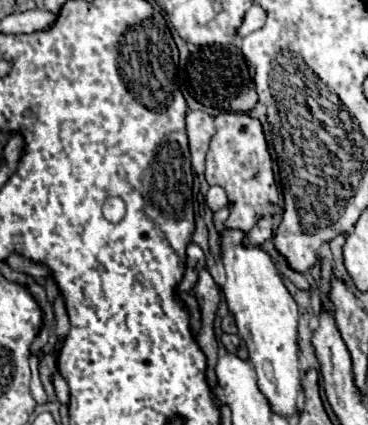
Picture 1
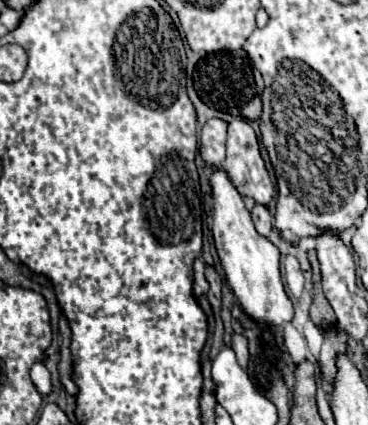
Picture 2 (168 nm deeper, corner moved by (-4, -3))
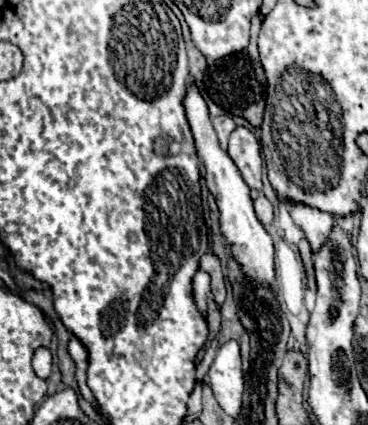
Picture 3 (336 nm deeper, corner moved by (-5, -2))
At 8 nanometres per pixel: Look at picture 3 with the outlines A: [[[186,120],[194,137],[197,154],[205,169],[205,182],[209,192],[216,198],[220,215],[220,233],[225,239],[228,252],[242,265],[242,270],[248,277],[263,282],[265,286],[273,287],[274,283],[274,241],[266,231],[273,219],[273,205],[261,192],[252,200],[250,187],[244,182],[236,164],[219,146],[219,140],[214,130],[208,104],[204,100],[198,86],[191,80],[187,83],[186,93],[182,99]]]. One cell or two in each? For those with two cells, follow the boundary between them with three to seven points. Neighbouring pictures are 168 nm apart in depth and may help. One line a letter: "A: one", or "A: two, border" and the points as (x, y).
A: two, border (253, 200), (254, 213), (265, 228)

